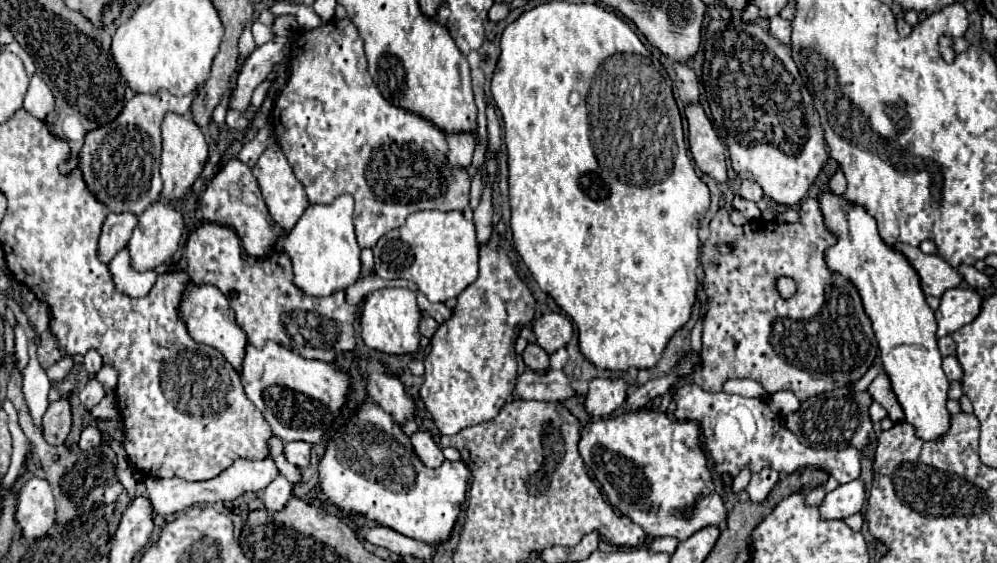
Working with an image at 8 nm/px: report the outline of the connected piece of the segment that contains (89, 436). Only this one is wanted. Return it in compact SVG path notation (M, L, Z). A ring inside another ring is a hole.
M87 426L83 432L81 432L81 440L79 440L79 448L81 450L89 450L89 448L95 448L101 444L101 432L99 428L95 426Z

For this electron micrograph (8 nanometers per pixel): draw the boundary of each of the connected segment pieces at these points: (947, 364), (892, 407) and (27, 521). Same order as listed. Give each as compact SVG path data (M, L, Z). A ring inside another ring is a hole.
M945 356L945 358L943 358L943 372L945 372L945 376L947 376L951 382L963 378L963 370L961 370L959 360L957 360L955 356Z
M881 372L869 386L869 394L873 400L877 400L887 412L893 422L903 422L903 408L899 406L899 400L895 398L895 392L891 390L891 380L887 378L885 372Z
M33 476L19 492L19 504L15 512L25 538L41 538L55 522L55 504L47 480Z

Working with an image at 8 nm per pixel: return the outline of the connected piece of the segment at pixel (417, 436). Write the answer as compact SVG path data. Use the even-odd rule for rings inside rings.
M417 430L413 436L411 436L411 444L413 444L413 450L415 454L419 456L419 460L427 466L427 468L437 468L443 464L443 452L441 448L431 440L429 434Z

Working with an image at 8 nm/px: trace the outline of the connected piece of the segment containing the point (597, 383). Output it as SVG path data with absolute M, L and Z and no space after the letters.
M595 378L589 382L589 392L585 396L585 410L593 418L609 416L627 398L627 382L623 378Z

